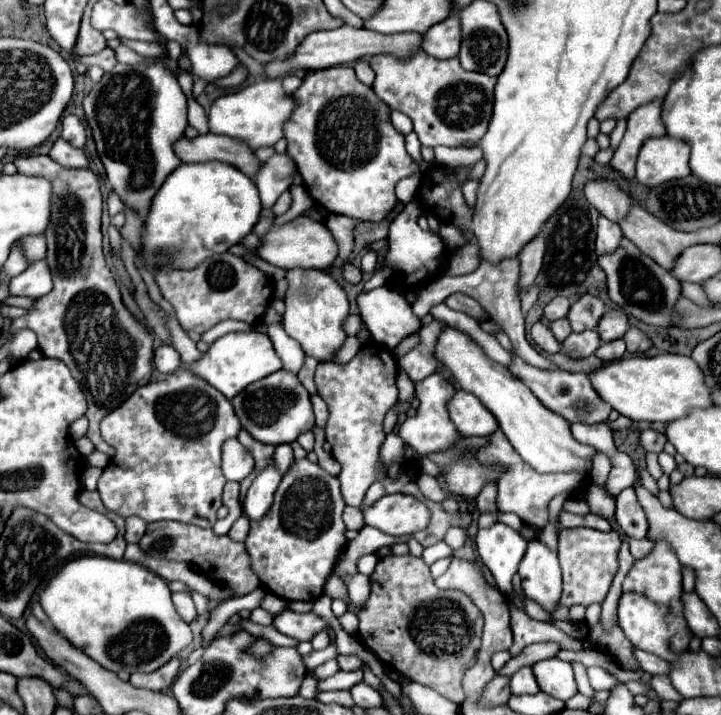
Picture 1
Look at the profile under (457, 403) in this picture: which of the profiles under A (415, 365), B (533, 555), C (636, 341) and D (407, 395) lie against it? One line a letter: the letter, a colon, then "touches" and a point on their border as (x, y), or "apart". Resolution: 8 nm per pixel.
A: apart
B: apart
C: apart
D: apart

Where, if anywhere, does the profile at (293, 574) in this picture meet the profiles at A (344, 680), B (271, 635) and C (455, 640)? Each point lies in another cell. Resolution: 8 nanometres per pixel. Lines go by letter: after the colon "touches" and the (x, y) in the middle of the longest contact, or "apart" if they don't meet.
A: apart
B: apart
C: touches (326, 581)

